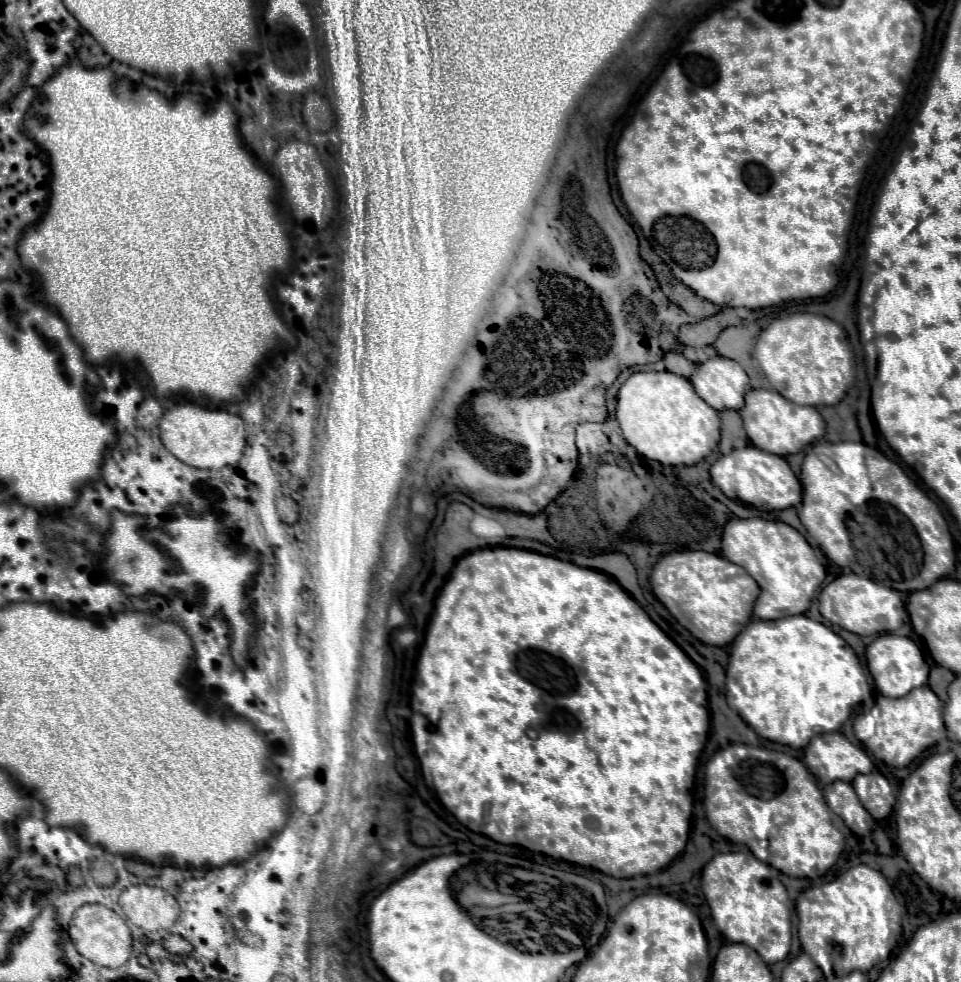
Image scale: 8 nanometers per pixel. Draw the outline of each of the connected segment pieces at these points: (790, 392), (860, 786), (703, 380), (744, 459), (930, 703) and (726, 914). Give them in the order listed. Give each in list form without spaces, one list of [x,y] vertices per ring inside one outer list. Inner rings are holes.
[[[793,313],[761,331],[753,351],[771,387],[797,405],[837,405],[853,383],[853,353],[841,325],[825,315]]]
[[[879,773],[857,775],[853,781],[853,789],[861,801],[861,805],[871,813],[873,819],[885,819],[895,805],[895,795],[889,781]]]
[[[713,357],[697,365],[691,377],[697,395],[715,411],[743,407],[743,397],[749,387],[749,377],[737,361],[727,357]]]
[[[747,445],[743,449],[735,449],[729,455],[719,457],[711,465],[711,481],[717,485],[729,499],[737,499],[741,503],[753,505],[759,511],[777,511],[777,509],[789,509],[801,505],[801,485],[791,471],[789,463],[779,457],[765,453],[753,445]]]
[[[919,687],[899,699],[879,695],[869,713],[859,715],[854,720],[853,729],[856,738],[877,759],[891,767],[907,767],[927,747],[939,743],[945,737],[941,711],[943,703],[929,687]]]
[[[717,853],[702,870],[701,887],[711,907],[717,929],[731,943],[743,943],[759,951],[765,963],[783,961],[791,945],[789,897],[785,885],[771,873],[771,867],[753,853]]]

